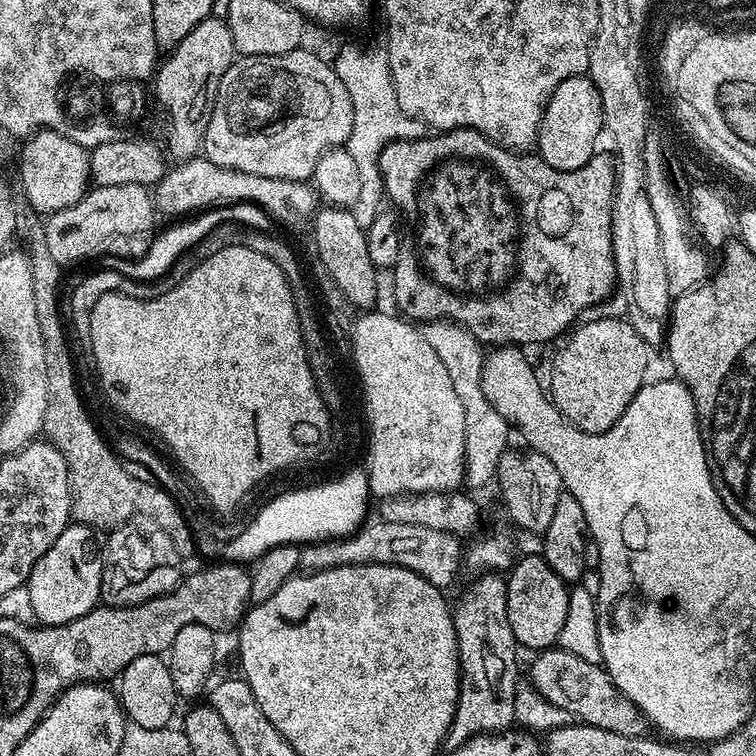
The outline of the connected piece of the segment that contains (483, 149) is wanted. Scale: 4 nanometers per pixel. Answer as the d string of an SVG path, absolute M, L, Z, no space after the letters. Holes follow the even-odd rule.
M451 128L449 132L425 135L423 139L396 140L387 144L380 155L380 173L384 179L385 197L400 203L399 211L402 216L404 211L406 219L416 220L416 245L403 245L402 262L394 269L395 275L400 275L400 288L404 291L397 294L396 304L404 310L403 315L413 321L431 322L443 318L461 324L484 346L544 344L555 336L563 337L577 323L582 310L602 303L617 291L616 262L612 253L612 194L616 191L616 165L613 157L603 150L597 151L586 166L573 172L559 172L546 166L539 155L501 148L472 128ZM400 172L408 172L408 177Z

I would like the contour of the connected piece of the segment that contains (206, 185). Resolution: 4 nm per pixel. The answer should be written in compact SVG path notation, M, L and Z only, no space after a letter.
M197 154L191 160L175 163L169 167L161 180L154 185L154 199L157 209L172 218L184 218L189 214L199 213L215 205L238 205L241 201L256 204L262 211L267 212L277 225L296 224L299 220L307 221L317 211L318 193L311 183L302 180L283 180L282 178L262 178L258 174L242 174L238 170L230 170L210 162L203 155Z

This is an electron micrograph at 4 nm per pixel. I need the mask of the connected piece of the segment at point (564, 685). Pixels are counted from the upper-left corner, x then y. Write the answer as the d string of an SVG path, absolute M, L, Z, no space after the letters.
M559 646L537 651L533 656L536 657L532 660L532 669L529 670L527 679L532 687L538 690L538 694L542 694L542 698L546 698L546 702L554 702L554 706L566 710L579 723L589 724L598 730L610 730L614 734L623 736L642 736L649 731L650 725L638 710L638 706L634 706L634 702L630 702L630 698L621 694L618 686L614 686L608 671L600 664L586 662L586 658L578 658L578 654L570 654Z

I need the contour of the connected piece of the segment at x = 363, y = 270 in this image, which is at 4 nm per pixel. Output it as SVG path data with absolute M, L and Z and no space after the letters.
M321 207L311 217L311 224L316 252L320 255L317 256L319 263L324 265L353 309L371 309L380 292L380 284L376 281L378 270L374 262L370 262L370 250L366 250L366 230L358 226L354 214L347 207Z

